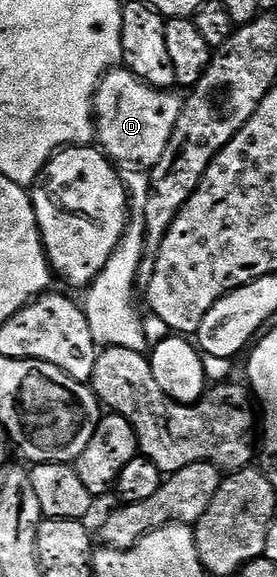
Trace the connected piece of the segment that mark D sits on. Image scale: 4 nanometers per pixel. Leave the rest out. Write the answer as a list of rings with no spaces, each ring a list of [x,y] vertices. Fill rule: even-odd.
[[[114,68],[108,74],[101,77],[101,83],[97,85],[97,95],[93,97],[93,117],[95,119],[95,142],[103,151],[106,158],[114,163],[122,164],[129,168],[151,168],[155,164],[159,164],[159,156],[163,156],[163,152],[167,152],[167,140],[171,140],[171,132],[175,132],[175,124],[179,120],[179,112],[181,111],[182,95],[177,95],[173,90],[156,90],[154,86],[148,86],[143,80],[139,80],[130,70],[124,68]]]

